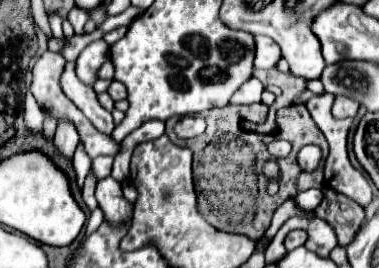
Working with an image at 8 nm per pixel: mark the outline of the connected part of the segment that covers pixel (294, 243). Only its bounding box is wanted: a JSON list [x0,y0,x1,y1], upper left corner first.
[285,230,307,252]

